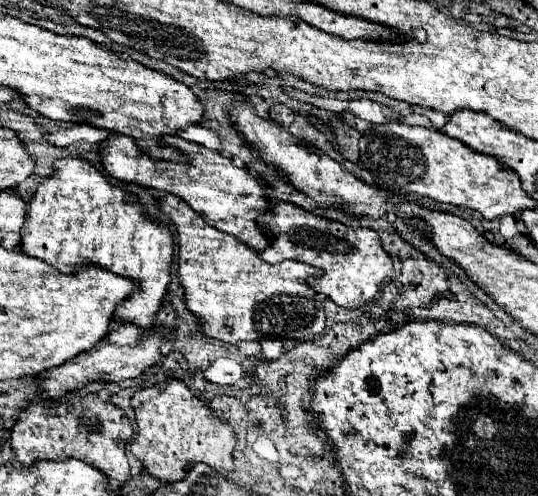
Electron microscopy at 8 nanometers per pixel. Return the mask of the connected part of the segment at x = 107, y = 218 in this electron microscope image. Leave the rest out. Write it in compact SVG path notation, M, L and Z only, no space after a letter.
M63 158L55 162L55 174L41 180L37 194L33 196L25 224L21 228L21 250L33 258L47 262L61 274L73 274L81 266L99 266L117 276L137 282L137 288L115 308L113 322L133 324L143 332L149 332L155 322L155 314L163 302L165 290L169 286L169 266L173 260L173 234L167 226L147 220L141 206L135 204L129 192L109 184L103 174L99 174L83 158Z

